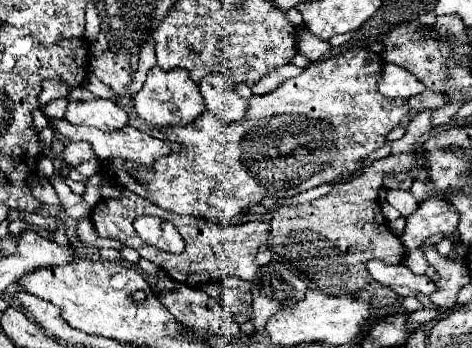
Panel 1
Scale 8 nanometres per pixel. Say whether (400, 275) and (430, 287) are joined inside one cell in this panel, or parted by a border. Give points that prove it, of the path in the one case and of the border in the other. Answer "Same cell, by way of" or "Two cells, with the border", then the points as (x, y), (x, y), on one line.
Same cell, by way of (423, 287)

